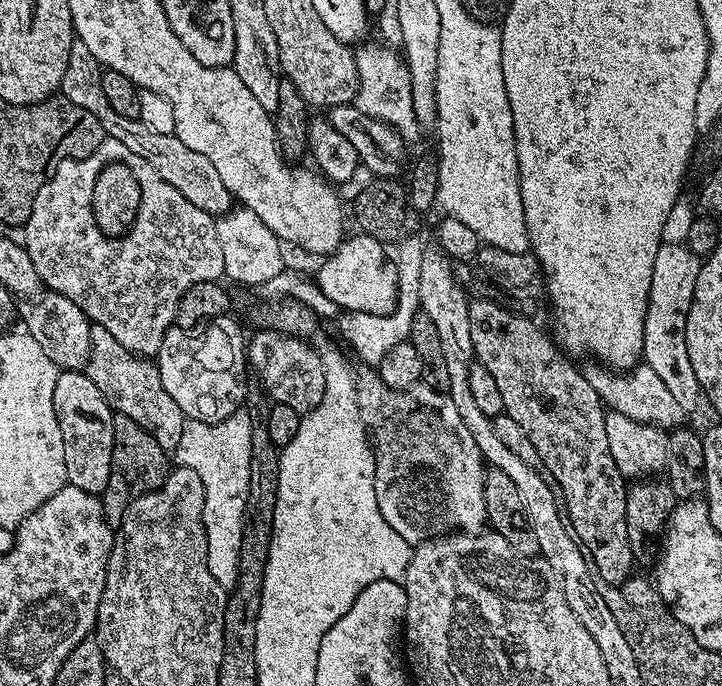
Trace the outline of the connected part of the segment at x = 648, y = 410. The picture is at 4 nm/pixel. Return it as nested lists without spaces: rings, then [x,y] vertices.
[[[588,362],[582,368],[586,382],[598,390],[601,400],[605,405],[611,406],[615,411],[626,414],[628,418],[634,418],[643,424],[654,424],[661,430],[673,430],[685,423],[686,410],[674,394],[670,394],[670,386],[662,383],[662,378],[650,370],[650,366],[643,362],[631,370],[613,371],[613,369],[599,363]]]

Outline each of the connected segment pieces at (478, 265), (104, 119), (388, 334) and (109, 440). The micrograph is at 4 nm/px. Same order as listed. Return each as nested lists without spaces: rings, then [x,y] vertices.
[[[481,246],[476,255],[471,257],[470,263],[457,263],[455,270],[457,280],[466,286],[473,297],[503,304],[519,316],[535,317],[536,304],[545,303],[546,277],[538,258],[531,250],[510,254],[510,250]]]
[[[73,39],[70,58],[66,62],[66,74],[62,74],[60,92],[70,98],[70,102],[82,106],[82,110],[90,110],[90,114],[94,114],[94,118],[102,122],[105,133],[111,139],[134,150],[138,158],[146,158],[146,162],[150,162],[150,166],[154,166],[154,170],[158,170],[158,174],[162,174],[162,178],[170,182],[170,186],[174,186],[174,190],[178,190],[182,198],[186,198],[186,202],[194,202],[198,210],[206,210],[214,218],[229,211],[233,207],[234,197],[222,182],[222,178],[218,178],[218,170],[214,170],[214,165],[207,158],[202,158],[202,154],[190,150],[190,146],[186,146],[186,142],[179,140],[171,131],[159,132],[158,129],[144,124],[143,119],[131,120],[118,114],[111,108],[102,92],[101,73],[102,66],[96,61],[94,54],[86,50],[81,40]]]
[[[405,235],[403,239],[395,245],[394,263],[396,266],[396,287],[398,295],[396,297],[396,308],[387,316],[375,316],[366,312],[343,313],[338,326],[341,334],[357,348],[364,356],[376,355],[376,358],[383,357],[384,354],[400,341],[405,341],[408,331],[412,325],[412,317],[420,311],[420,299],[418,298],[418,278],[422,278],[422,254],[426,244],[416,236]]]
[[[64,370],[54,382],[54,414],[58,418],[58,430],[62,430],[62,446],[66,446],[66,478],[69,484],[78,486],[78,490],[86,490],[92,496],[100,496],[106,490],[106,482],[110,482],[110,462],[114,454],[114,415],[111,406],[106,402],[102,390],[94,386],[84,370]]]

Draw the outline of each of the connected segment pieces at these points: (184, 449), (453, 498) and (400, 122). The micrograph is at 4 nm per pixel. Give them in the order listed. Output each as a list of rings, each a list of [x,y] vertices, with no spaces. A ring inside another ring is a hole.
[[[247,411],[236,412],[217,424],[185,419],[182,438],[174,453],[181,468],[194,470],[202,478],[204,509],[202,522],[206,530],[206,566],[226,590],[236,585],[238,554],[242,546],[246,494],[250,490],[250,434],[252,423]]]
[[[362,371],[356,377],[356,397],[358,398],[358,410],[364,423],[364,431],[367,432],[369,441],[374,454],[374,494],[378,498],[378,510],[402,538],[410,545],[418,545],[423,540],[431,540],[433,536],[442,536],[451,534],[457,530],[480,530],[485,527],[488,514],[486,512],[486,494],[484,493],[484,473],[486,471],[485,461],[478,450],[478,442],[474,442],[470,430],[466,430],[466,422],[462,422],[458,409],[454,407],[454,402],[443,391],[429,386],[427,383],[419,382],[413,385],[410,391],[400,391],[392,389],[380,377],[379,371],[372,372]]]
[[[361,41],[353,49],[359,74],[359,88],[353,104],[361,115],[387,122],[405,143],[411,144],[422,128],[414,114],[413,84],[408,65],[397,51],[370,41]]]

